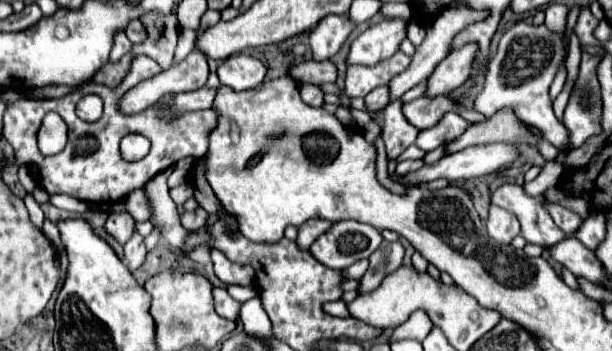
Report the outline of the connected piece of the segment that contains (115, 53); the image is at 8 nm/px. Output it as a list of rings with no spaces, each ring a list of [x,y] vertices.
[[[116,32],[116,40],[114,40],[114,50],[110,54],[110,62],[118,62],[126,52],[130,52],[132,42],[126,38],[124,32]]]

